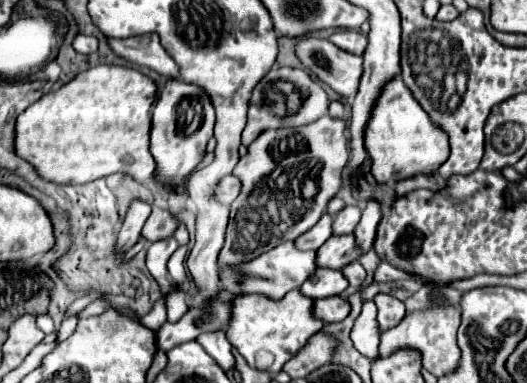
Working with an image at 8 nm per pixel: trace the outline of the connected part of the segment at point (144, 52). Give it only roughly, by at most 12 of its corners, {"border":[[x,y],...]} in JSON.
{"border":[[158,34],[106,44],[128,62],[178,78],[178,66],[162,48]]}

